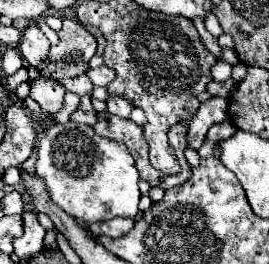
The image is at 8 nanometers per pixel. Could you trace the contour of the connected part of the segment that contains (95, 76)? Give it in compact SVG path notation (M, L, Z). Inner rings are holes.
M102 65L102 67L98 67L98 69L88 69L86 75L88 75L90 81L94 83L94 87L106 87L106 85L116 77L114 69L110 69L110 67L106 67L106 65Z

